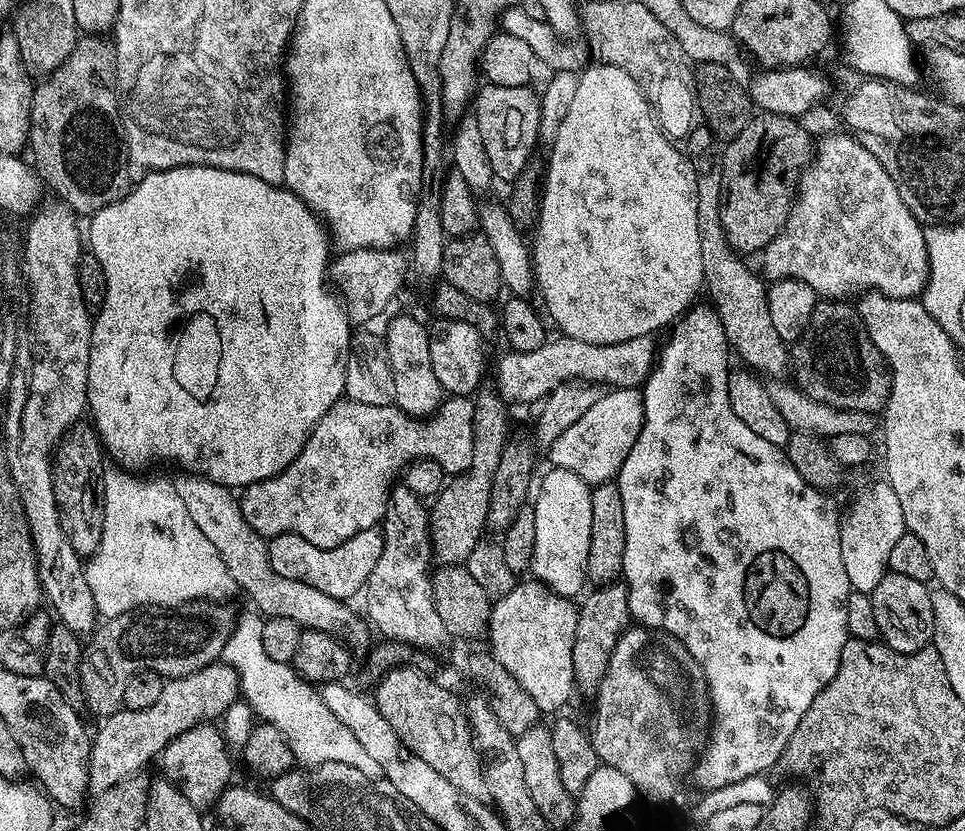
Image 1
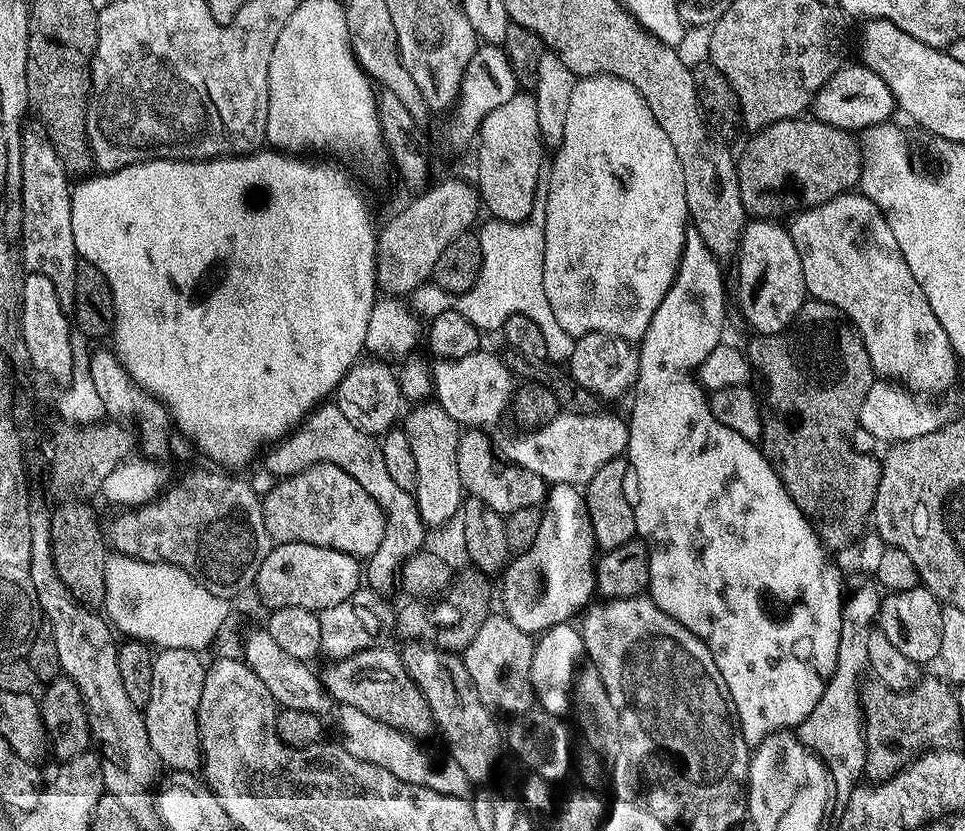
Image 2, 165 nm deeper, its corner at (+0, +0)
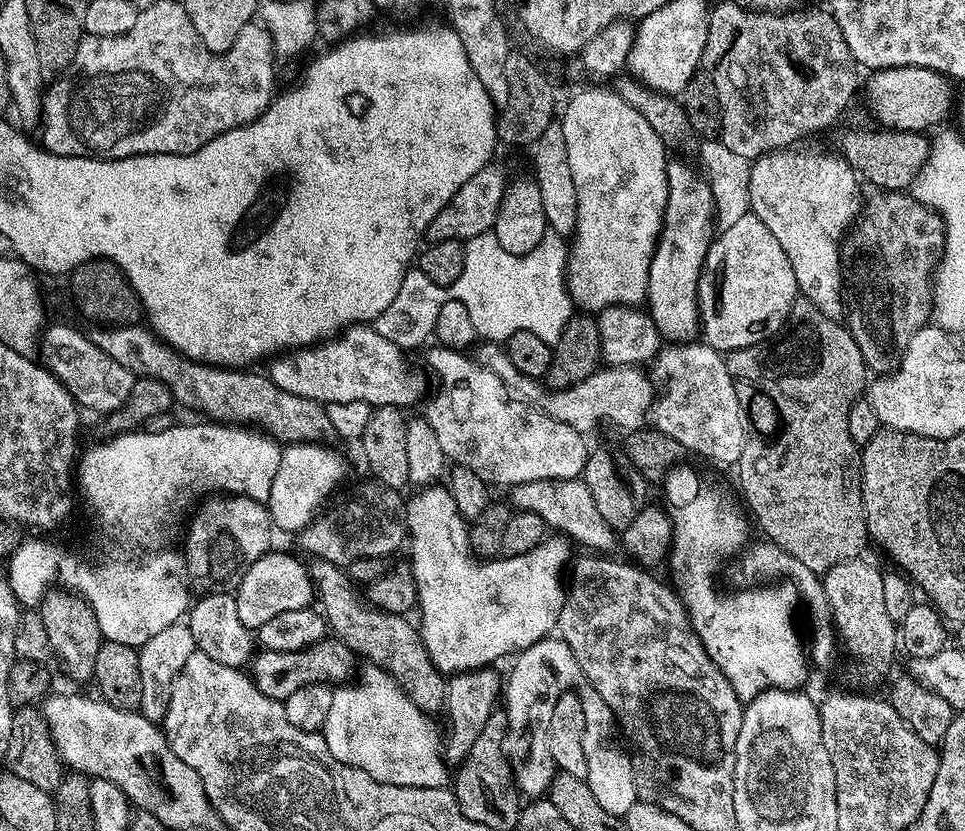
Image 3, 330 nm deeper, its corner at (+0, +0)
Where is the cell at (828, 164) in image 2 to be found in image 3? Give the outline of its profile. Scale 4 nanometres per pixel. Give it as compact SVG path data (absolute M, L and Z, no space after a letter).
M850 130L838 142L838 152L854 170L863 174L873 187L885 191L905 191L916 180L917 174L928 160L930 140L923 132L874 130Z

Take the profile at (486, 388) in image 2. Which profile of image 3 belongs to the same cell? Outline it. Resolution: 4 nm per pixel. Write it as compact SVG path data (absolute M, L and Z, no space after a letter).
M354 324L310 348L277 354L267 361L266 375L282 390L310 398L322 405L334 402L366 402L381 408L387 404L412 404L424 392L424 376L408 368L405 353L394 342L382 338L368 324Z

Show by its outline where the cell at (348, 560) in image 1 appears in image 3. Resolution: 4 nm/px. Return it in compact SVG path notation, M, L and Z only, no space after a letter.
M269 550L258 558L243 574L240 583L234 588L236 613L242 626L259 630L262 622L270 622L282 610L302 610L314 600L312 574L307 563L303 564L296 556L288 552Z

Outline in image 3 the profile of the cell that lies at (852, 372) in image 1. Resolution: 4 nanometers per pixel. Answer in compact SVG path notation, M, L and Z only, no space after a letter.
M797 298L792 303L792 309L786 318L786 322L776 333L754 346L735 348L733 352L727 353L726 359L732 380L736 384L738 402L744 409L746 421L746 439L738 461L741 492L739 492L739 495L742 497L755 527L757 524L768 535L765 537L771 543L779 546L783 552L790 554L798 562L802 562L802 566L806 566L810 571L817 574L829 572L835 564L843 560L857 559L863 553L860 551L864 548L864 542L868 542L870 538L868 524L864 520L858 446L850 438L850 425L846 423L846 418L850 418L850 406L854 406L854 402L865 395L866 385L870 380L868 364L862 358L862 350L858 350L858 342L854 342L854 338L840 320L831 320L829 316L822 314L822 310L818 310L818 306L814 306L814 302Z

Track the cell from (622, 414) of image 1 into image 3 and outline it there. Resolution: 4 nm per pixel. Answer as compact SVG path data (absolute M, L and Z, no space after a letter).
M432 346L428 352L428 364L432 367L432 372L436 375L436 380L440 385L436 388L436 393L432 396L432 401L428 404L428 409L422 412L423 419L428 421L428 425L433 428L434 434L438 436L438 446L442 446L445 457L453 465L461 464L466 466L466 470L474 470L474 474L478 474L478 478L482 478L490 486L496 484L505 484L511 486L521 484L522 482L536 482L538 480L575 480L583 477L584 467L588 461L590 444L587 444L585 433L574 430L568 424L563 424L548 416L539 407L533 406L531 403L525 402L523 399L517 398L502 382L502 378L498 378L498 374L494 374L489 368L479 364L471 355L465 354L463 351L455 348L445 348L443 346Z

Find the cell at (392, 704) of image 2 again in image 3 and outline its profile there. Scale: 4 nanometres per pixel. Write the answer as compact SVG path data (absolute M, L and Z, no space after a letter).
M325 638L314 646L294 650L293 652L257 651L250 661L250 677L262 694L283 702L294 694L294 690L302 690L307 684L327 684L339 686L349 679L348 676L357 671L358 657L347 644L335 638Z

